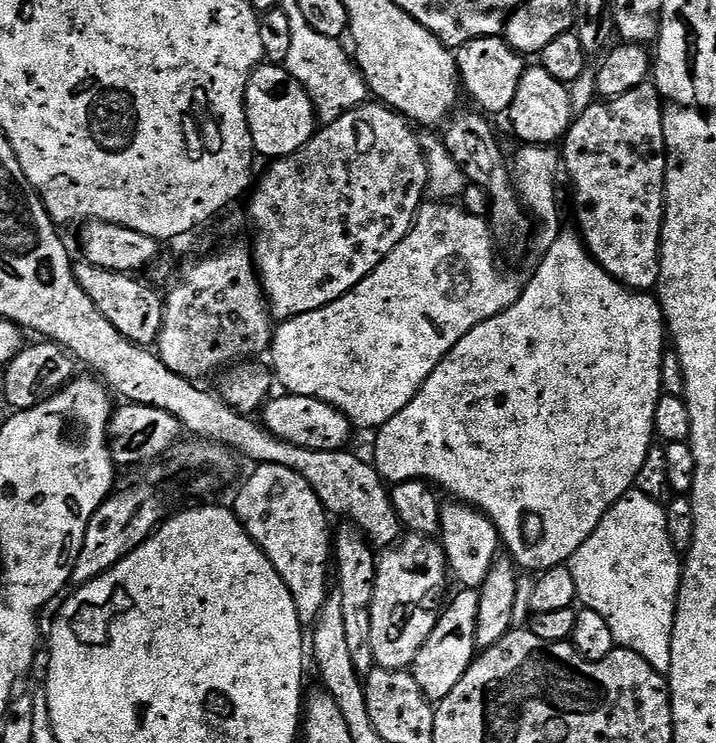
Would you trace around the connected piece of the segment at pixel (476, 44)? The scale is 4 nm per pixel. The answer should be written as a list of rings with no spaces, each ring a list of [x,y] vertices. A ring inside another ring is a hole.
[[[503,35],[478,36],[455,49],[455,54],[463,91],[468,91],[476,99],[475,107],[484,114],[507,113],[514,102],[514,94],[518,94],[518,82],[522,82],[526,67],[525,57],[516,52]]]

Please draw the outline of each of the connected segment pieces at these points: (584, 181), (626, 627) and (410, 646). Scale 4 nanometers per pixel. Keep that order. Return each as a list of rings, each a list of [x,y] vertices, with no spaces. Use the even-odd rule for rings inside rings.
[[[655,83],[639,84],[634,90],[630,90],[626,94],[609,99],[607,102],[591,104],[585,112],[579,113],[573,119],[572,126],[562,141],[562,168],[566,176],[572,179],[572,192],[576,195],[576,220],[580,223],[578,232],[583,239],[585,248],[588,249],[588,253],[627,288],[655,289],[656,283],[660,280],[660,235],[664,225],[664,183],[668,169],[668,157],[664,146],[664,102],[660,99],[660,92],[656,89]]]
[[[635,490],[627,492],[598,522],[594,534],[574,550],[566,567],[574,574],[576,599],[594,614],[600,614],[614,634],[616,648],[625,648],[644,658],[654,670],[666,674],[670,670],[670,642],[674,634],[676,596],[680,593],[681,553],[674,550],[670,542],[670,530],[666,530],[666,508],[664,504],[646,498],[646,494]]]
[[[405,535],[379,557],[374,602],[370,606],[370,650],[374,650],[377,668],[391,672],[411,669],[418,650],[422,650],[440,619],[446,600],[444,583],[449,580],[444,549],[431,536]]]

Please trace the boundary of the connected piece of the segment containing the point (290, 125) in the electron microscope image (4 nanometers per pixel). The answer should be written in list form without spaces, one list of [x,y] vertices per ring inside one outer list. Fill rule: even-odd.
[[[265,62],[252,71],[244,95],[244,109],[253,149],[267,158],[294,154],[318,131],[318,117],[311,95],[298,78],[287,72],[283,63]]]

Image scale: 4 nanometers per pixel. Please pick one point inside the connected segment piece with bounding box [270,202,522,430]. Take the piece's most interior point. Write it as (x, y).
(368, 353)

